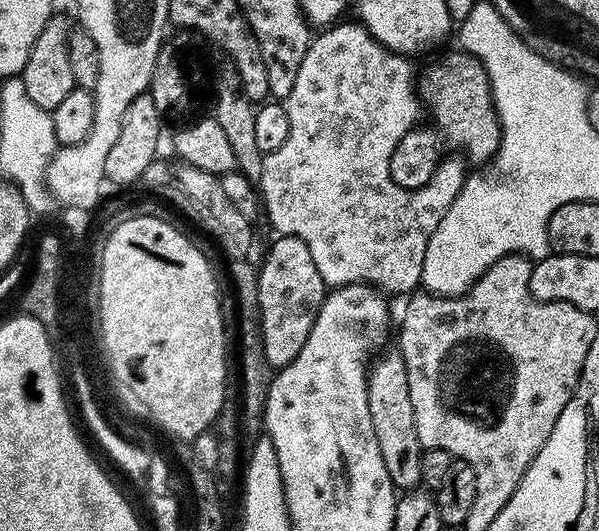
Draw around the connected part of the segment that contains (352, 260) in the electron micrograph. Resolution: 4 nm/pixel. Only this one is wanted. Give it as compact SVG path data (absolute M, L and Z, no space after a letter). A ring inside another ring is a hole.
M358 21L342 22L326 27L320 33L323 35L320 38L318 35L307 47L305 60L301 60L301 68L297 72L297 84L293 84L293 92L285 100L289 112L289 140L285 140L285 144L281 144L281 148L277 148L277 152L266 155L263 160L261 180L257 184L261 191L261 206L265 211L265 218L267 214L268 220L271 221L276 235L292 234L305 240L305 244L309 244L309 253L313 255L313 260L317 264L317 272L321 272L324 283L328 287L334 288L348 286L354 282L365 282L388 295L403 294L402 296L407 296L420 285L425 264L425 248L429 248L429 240L433 236L433 232L437 232L437 224L441 224L445 212L449 212L453 200L457 200L457 196L461 192L465 181L464 159L459 156L444 157L443 161L439 163L438 169L435 170L434 179L416 190L401 188L392 180L391 157L395 151L395 145L399 139L407 135L408 130L414 129L420 121L421 99L417 93L417 74L411 71L411 66L407 63L410 61L404 55L384 48L381 43L371 37L370 32Z

